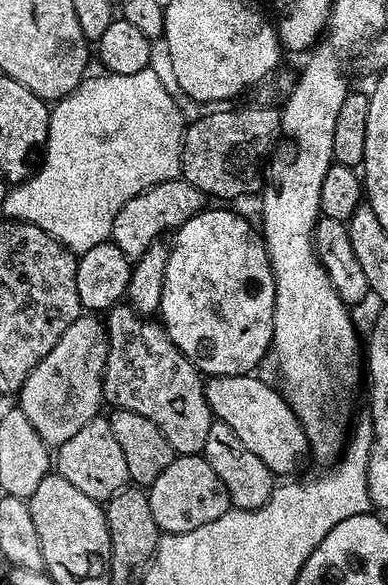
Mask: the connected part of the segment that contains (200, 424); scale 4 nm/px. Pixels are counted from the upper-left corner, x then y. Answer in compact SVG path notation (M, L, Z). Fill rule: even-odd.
M119 302L105 313L104 323L106 325L106 341L108 342L108 354L106 355L106 365L104 366L104 374L102 375L102 399L111 409L123 408L124 410L132 410L136 414L148 418L160 429L160 434L164 434L164 438L168 438L168 446L174 448L175 453L180 456L196 456L204 450L204 442L208 442L208 430L212 423L210 407L206 401L206 386L204 383L203 373L198 371L198 367L190 361L184 353L178 349L172 342L172 338L166 333L165 327L157 319L144 318L139 312L131 310L129 304Z

